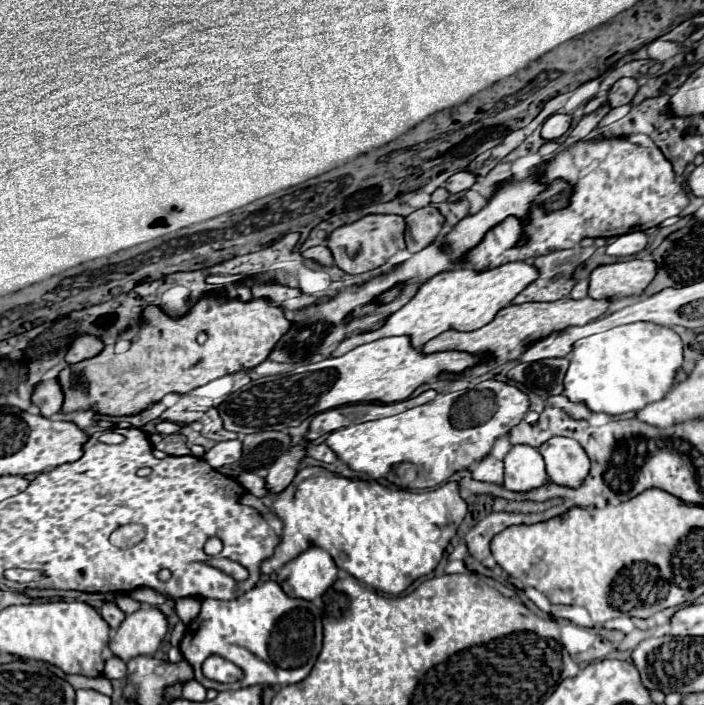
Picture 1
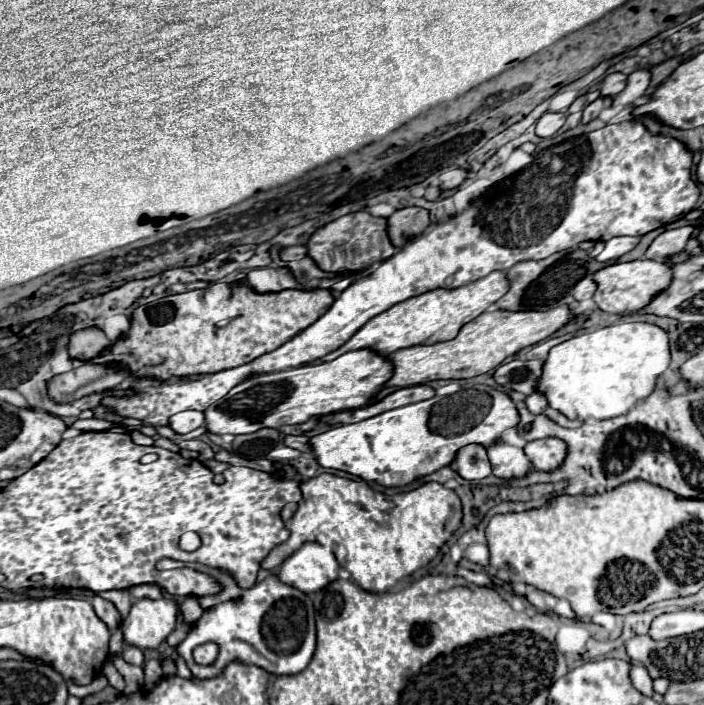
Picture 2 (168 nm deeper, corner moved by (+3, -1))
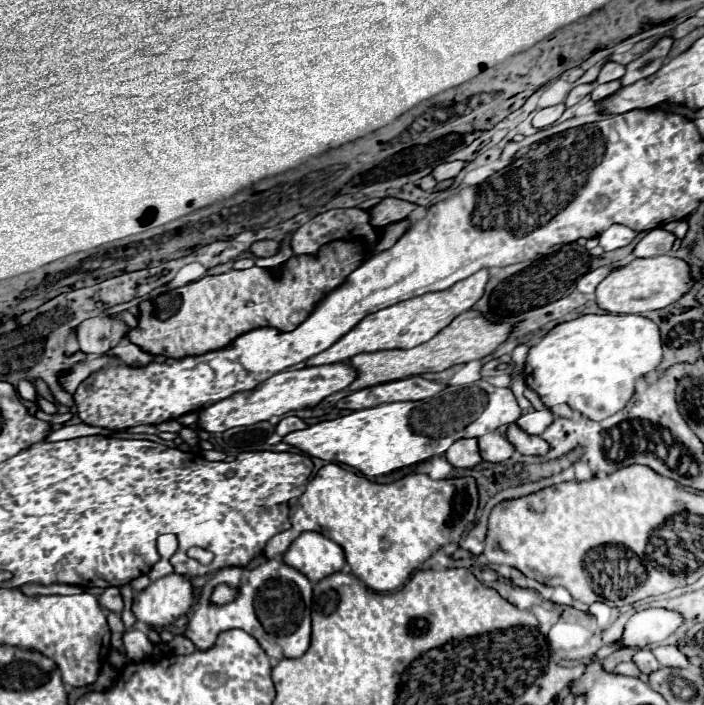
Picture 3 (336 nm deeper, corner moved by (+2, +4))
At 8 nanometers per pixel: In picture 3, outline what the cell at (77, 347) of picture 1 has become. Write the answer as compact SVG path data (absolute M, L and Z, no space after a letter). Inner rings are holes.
M98 315L86 319L76 329L76 339L80 351L86 355L104 355L112 347L120 343L120 339L128 333L128 325L112 319L108 315Z

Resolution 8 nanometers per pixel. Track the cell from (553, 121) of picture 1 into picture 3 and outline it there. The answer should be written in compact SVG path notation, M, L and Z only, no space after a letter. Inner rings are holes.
M560 103L560 105L554 105L554 107L546 107L546 109L540 109L540 111L536 111L534 113L534 119L532 119L532 125L536 127L536 129L546 129L546 127L550 127L550 125L554 125L558 119L560 119L560 115L564 113L564 103Z

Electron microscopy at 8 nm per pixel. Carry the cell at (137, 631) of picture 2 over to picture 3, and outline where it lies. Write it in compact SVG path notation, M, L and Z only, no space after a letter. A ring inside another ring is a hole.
M170 573L152 581L144 591L134 595L132 611L138 621L162 631L174 619L182 617L192 605L192 585L186 577Z

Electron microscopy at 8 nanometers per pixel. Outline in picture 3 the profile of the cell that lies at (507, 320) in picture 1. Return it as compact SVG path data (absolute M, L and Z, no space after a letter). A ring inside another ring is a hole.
M470 309L462 315L458 315L446 329L442 329L436 337L430 341L412 347L412 349L390 349L390 351L374 351L374 353L360 353L352 357L352 367L358 371L358 379L350 385L352 391L360 391L372 385L390 383L398 379L406 379L412 375L422 375L428 371L444 371L452 365L470 363L476 359L484 359L492 355L512 333L514 323L494 323L488 317L484 317L480 311Z

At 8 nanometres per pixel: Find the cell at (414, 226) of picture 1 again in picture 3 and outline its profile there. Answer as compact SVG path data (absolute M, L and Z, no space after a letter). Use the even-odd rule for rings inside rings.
M392 197L382 199L374 209L370 209L372 225L376 229L386 229L392 223L406 219L414 209L416 209L416 205L408 203L408 201L400 201L400 199L392 199Z

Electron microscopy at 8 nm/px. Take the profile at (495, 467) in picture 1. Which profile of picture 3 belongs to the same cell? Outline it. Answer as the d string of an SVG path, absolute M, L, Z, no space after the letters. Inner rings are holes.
M460 439L456 441L448 453L446 459L456 467L456 469L472 469L478 463L482 463L480 451L478 451L478 441L476 439Z

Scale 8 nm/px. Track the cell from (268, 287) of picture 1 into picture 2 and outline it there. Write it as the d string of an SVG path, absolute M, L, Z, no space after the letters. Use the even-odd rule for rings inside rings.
M287 266L255 268L247 274L247 282L257 292L281 292L285 288L297 286L297 280L293 278L293 274Z

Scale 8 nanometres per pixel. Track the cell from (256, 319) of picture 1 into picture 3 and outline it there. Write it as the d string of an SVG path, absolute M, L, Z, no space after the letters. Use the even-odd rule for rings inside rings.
M334 241L316 257L300 255L286 261L284 277L274 279L272 273L260 267L202 277L200 281L142 301L138 327L130 329L126 337L150 355L164 353L170 359L182 359L220 351L240 335L258 327L274 327L282 333L294 331L324 295L346 281L348 273L362 263L362 257L364 247L360 241Z

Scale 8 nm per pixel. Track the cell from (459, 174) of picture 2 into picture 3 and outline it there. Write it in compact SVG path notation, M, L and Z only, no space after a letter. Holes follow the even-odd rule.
M452 161L452 163L442 163L438 165L432 175L436 181L444 181L444 179L454 179L460 171L464 169L464 161Z

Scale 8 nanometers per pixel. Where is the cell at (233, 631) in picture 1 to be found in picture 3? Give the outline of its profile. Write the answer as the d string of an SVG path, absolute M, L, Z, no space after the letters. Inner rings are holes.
M268 559L254 569L222 569L204 587L194 607L194 617L186 625L184 637L188 637L196 649L206 651L214 647L218 633L230 629L242 629L252 635L268 657L274 659L296 659L302 657L310 647L312 635L312 583L296 569L284 565L282 559ZM226 583L240 591L238 599L228 605L212 605L210 593L216 585Z

